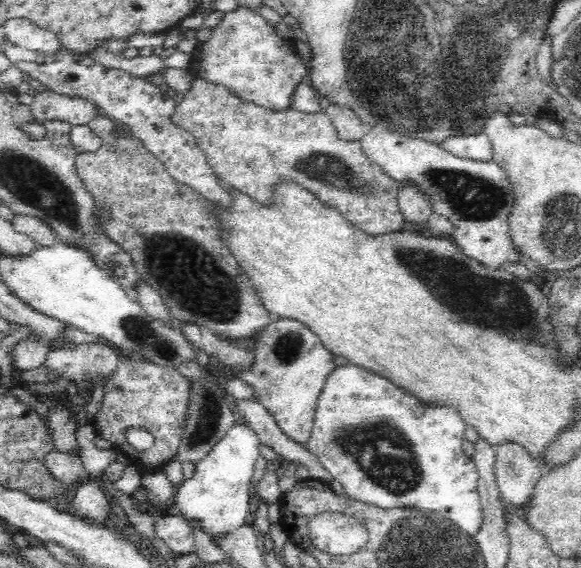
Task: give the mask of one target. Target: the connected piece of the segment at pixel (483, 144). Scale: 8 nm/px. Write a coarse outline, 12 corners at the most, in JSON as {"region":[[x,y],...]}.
{"region":[[487,134],[446,136],[439,148],[463,160],[494,156]]}

